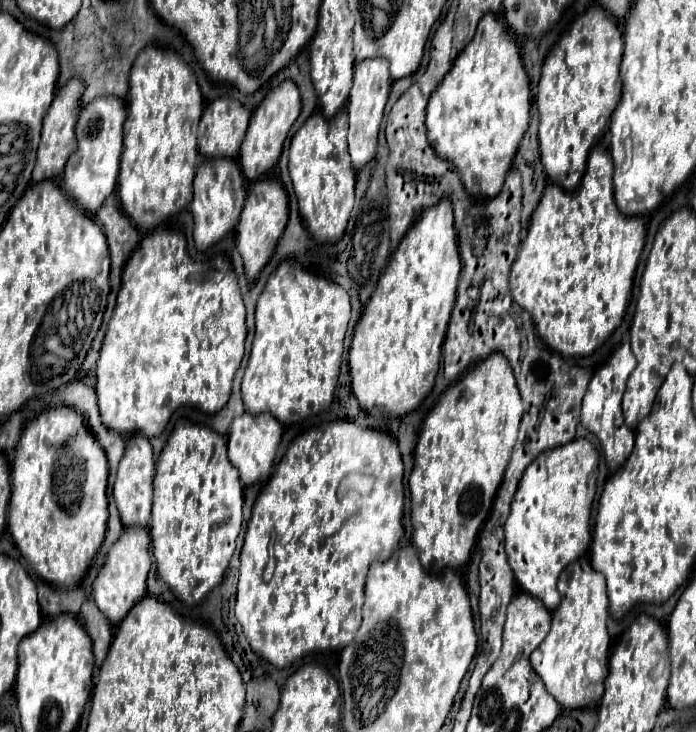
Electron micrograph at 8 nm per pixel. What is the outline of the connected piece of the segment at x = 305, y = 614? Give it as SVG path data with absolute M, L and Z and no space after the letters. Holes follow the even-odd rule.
M335 420L335 422L327 422L311 432L304 432L295 438L281 462L277 464L273 476L269 478L269 482L265 484L265 488L259 492L255 506L253 506L253 514L251 520L247 524L247 536L245 536L245 544L241 548L241 568L239 568L239 592L237 592L237 604L235 604L235 614L237 620L243 626L243 634L249 640L253 652L257 652L261 658L265 658L267 662L271 662L275 668L287 668L291 666L297 658L301 658L303 654L309 652L317 652L317 650L343 650L345 646L349 646L355 638L355 632L361 626L361 604L363 604L363 592L365 592L365 576L367 576L367 568L373 560L385 560L385 556L389 556L389 552L393 552L393 548L397 548L401 536L403 536L403 460L401 460L401 452L399 452L399 444L393 436L389 436L387 432L381 430L371 430L365 428L361 424L357 424L355 420ZM271 536L277 536L275 540L275 560L277 560L277 568L275 574L269 582L265 582L261 578L265 564L269 560L267 554L267 546Z

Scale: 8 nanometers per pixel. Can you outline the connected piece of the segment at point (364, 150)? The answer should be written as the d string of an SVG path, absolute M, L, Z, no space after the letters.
M371 58L355 64L353 72L353 88L347 100L347 114L349 114L349 154L353 160L353 168L363 168L377 150L377 134L383 118L383 108L387 104L389 88L391 88L391 76L389 76L389 60L385 58Z

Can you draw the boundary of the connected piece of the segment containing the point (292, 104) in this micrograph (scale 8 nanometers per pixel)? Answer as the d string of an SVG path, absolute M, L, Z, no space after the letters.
M285 80L279 86L275 86L263 98L263 102L255 108L251 122L249 122L249 128L247 128L247 134L245 134L245 140L241 144L241 156L239 156L239 162L241 162L241 168L247 176L247 180L261 178L277 164L283 142L287 138L287 132L291 130L299 112L301 112L301 100L299 100L299 90L297 90L293 80Z

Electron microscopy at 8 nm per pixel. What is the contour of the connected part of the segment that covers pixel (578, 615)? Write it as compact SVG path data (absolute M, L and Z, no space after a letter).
M579 558L561 572L559 594L561 604L557 610L553 610L551 630L541 646L533 652L531 666L561 706L595 708L603 696L603 682L609 662L609 600L605 578L591 568L587 558Z

